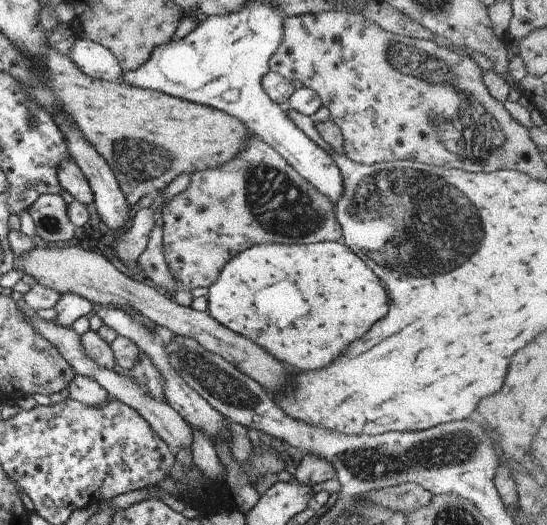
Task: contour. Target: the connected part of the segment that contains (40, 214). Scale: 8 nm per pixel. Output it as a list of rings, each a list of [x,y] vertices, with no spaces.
[[[60,194],[39,195],[26,210],[40,239],[49,245],[58,245],[60,241],[73,243],[74,225],[67,216],[66,204]]]

